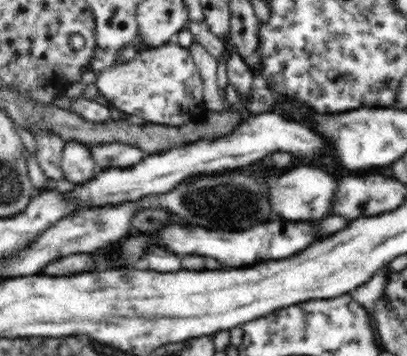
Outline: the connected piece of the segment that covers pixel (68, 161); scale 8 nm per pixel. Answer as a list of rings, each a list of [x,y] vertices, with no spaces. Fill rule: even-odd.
[[[76,141],[64,143],[64,152],[62,152],[60,162],[64,178],[80,184],[95,176],[98,166],[89,148],[89,145]]]

